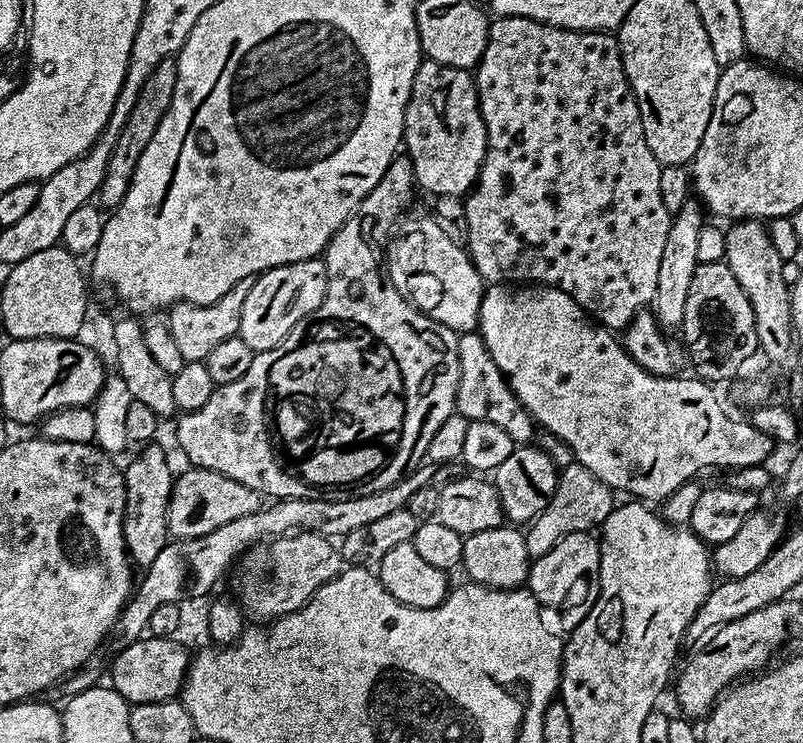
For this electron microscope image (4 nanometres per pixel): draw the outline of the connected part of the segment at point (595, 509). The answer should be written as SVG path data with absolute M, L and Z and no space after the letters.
M569 462L565 468L563 465L562 472L563 475L564 472L568 475L568 484L557 483L552 501L548 503L546 510L537 514L535 520L531 521L530 527L527 529L529 553L545 552L550 550L566 534L591 529L593 527L591 524L599 525L613 503L613 489L609 488L607 484L603 484L594 474L590 474L590 470L586 470L586 466Z

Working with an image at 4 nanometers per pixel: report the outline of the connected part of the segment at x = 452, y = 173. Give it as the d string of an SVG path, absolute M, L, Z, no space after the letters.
M421 59L418 74L414 74L414 86L404 115L403 151L412 163L412 174L417 185L436 196L467 197L476 183L482 162L486 158L488 139L486 122L480 113L476 97L476 82L473 73L466 68L451 68L433 60Z

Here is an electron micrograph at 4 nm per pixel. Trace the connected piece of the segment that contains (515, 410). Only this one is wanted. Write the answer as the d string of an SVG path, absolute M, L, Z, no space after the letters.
M479 331L465 332L459 337L460 349L460 381L458 382L458 394L456 395L456 411L462 413L467 420L485 420L500 424L506 434L510 434L513 445L524 446L535 432L537 425L532 419L532 413L527 412L520 400L513 394L508 386L494 358L490 356L490 350Z

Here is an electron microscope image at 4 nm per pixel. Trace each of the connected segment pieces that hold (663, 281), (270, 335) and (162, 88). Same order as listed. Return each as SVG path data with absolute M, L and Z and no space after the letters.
M695 199L685 200L682 210L675 212L672 225L666 234L666 247L662 249L662 263L658 265L658 286L652 299L651 309L660 327L665 330L679 329L686 314L686 297L690 295L690 282L700 263L698 258L698 234L706 222L706 212Z
M320 258L283 264L261 272L249 283L246 302L242 302L238 333L242 342L246 342L246 346L250 346L253 353L265 352L278 346L278 342L282 342L282 338L290 334L297 322L318 310L318 306L322 306L327 285L328 267Z
M172 58L163 60L154 69L154 74L146 78L146 83L138 94L138 100L134 102L134 108L130 110L126 124L122 126L122 132L118 134L118 140L114 142L110 162L106 162L106 178L102 178L102 186L98 193L98 204L101 209L117 208L122 198L126 198L126 190L138 166L138 158L142 158L142 150L146 150L150 138L154 138L154 130L158 130L158 122L162 122L166 110L170 110L170 98L174 98L174 86L177 82L178 66Z

